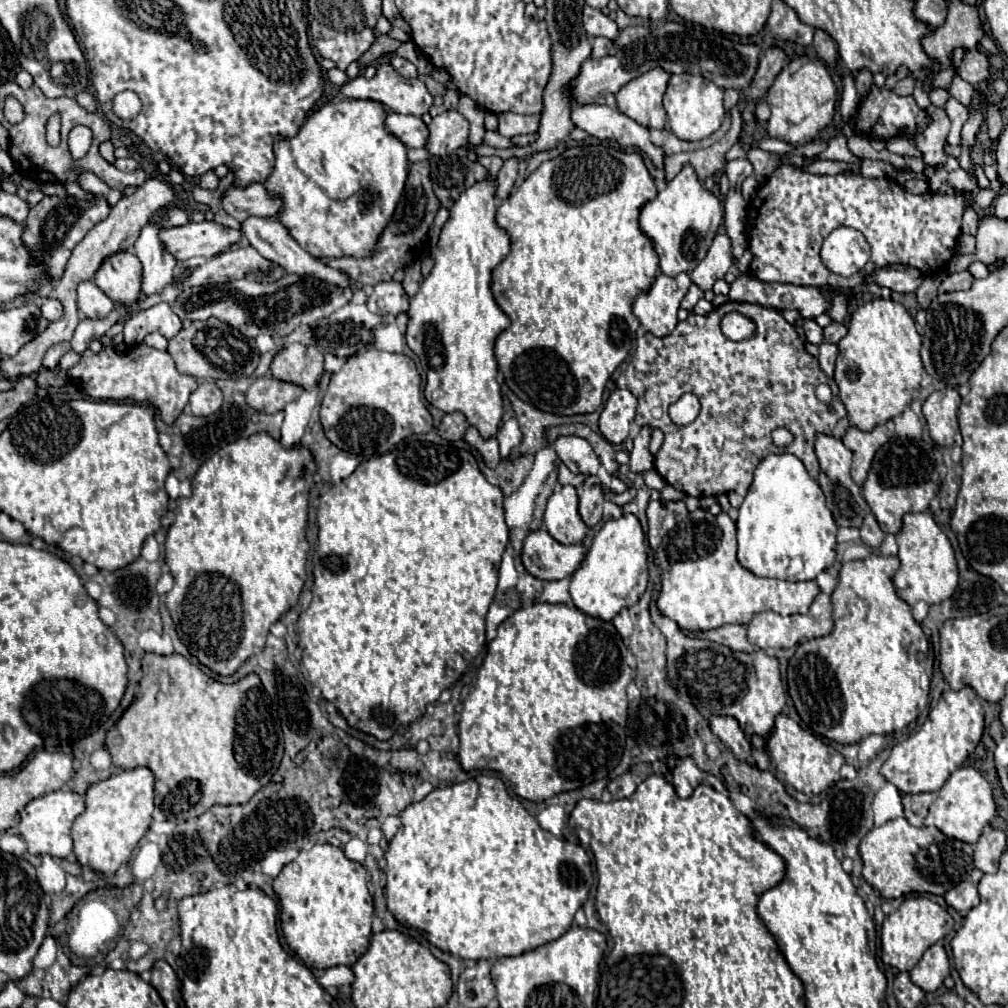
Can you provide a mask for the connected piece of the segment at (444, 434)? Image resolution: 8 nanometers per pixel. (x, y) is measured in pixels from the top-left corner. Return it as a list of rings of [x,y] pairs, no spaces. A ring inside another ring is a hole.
[[[460,411],[446,413],[438,427],[438,435],[446,441],[460,441],[468,429],[468,421]]]

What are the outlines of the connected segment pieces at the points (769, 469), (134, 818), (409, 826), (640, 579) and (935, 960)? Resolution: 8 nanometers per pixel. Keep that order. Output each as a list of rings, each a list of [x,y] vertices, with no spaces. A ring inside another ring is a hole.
[[[790,453],[768,455],[754,469],[754,481],[740,505],[738,527],[738,561],[758,577],[776,577],[788,581],[810,581],[828,569],[836,557],[836,523],[826,507],[822,489],[808,475],[802,461]]]
[[[134,767],[112,773],[86,791],[86,809],[74,819],[72,839],[78,863],[88,863],[100,873],[114,873],[126,863],[150,827],[154,811],[154,773],[148,767]]]
[[[479,774],[475,778],[468,779],[464,783],[456,785],[446,785],[446,787],[436,787],[430,791],[422,801],[408,805],[400,813],[402,825],[394,839],[388,845],[386,851],[386,899],[388,899],[388,909],[390,913],[400,921],[408,923],[410,927],[416,927],[420,931],[426,931],[428,939],[432,945],[440,947],[442,951],[450,951],[452,955],[460,959],[500,959],[502,955],[520,955],[522,951],[530,951],[530,947],[540,947],[542,943],[548,943],[550,939],[558,939],[558,935],[564,935],[572,921],[574,913],[582,907],[582,903],[588,897],[590,885],[592,885],[592,869],[590,869],[590,857],[586,851],[576,845],[576,843],[566,843],[554,837],[552,833],[544,831],[538,821],[520,805],[518,799],[510,797],[506,791],[506,785],[502,783],[500,777],[488,777],[485,774]]]
[[[622,515],[610,519],[594,535],[592,547],[582,567],[572,575],[570,595],[572,603],[594,617],[610,621],[620,609],[632,607],[648,587],[648,555],[644,543],[644,531],[636,515]]]
[[[940,941],[934,943],[930,949],[926,949],[918,965],[910,971],[912,983],[918,985],[922,991],[936,991],[948,975],[950,963]]]

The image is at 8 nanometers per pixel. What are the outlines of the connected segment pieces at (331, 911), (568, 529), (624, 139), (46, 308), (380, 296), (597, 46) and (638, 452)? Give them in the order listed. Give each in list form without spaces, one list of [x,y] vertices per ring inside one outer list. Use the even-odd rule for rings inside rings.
[[[314,845],[288,863],[274,879],[280,899],[280,925],[288,947],[314,969],[354,965],[368,949],[372,935],[374,901],[362,863],[346,859],[342,847]]]
[[[562,485],[552,493],[544,513],[544,525],[562,545],[574,545],[584,539],[588,527],[578,513],[578,495],[572,485]]]
[[[582,105],[574,107],[570,117],[572,123],[588,135],[594,135],[598,139],[614,139],[624,147],[638,147],[652,159],[656,167],[662,167],[664,151],[652,145],[648,129],[622,115],[618,109],[612,109],[608,105]]]
[[[48,297],[48,299],[40,305],[40,311],[42,311],[42,315],[44,315],[48,321],[56,321],[56,319],[62,317],[62,305],[60,305],[58,299],[52,299],[52,297]]]
[[[398,281],[378,283],[370,297],[366,299],[366,305],[376,315],[398,315],[402,311],[408,311],[408,295]]]
[[[594,37],[592,39],[592,57],[594,59],[600,59],[600,57],[608,55],[610,47],[612,47],[612,41],[610,39],[606,39],[606,37]]]
[[[642,427],[634,439],[634,449],[630,451],[630,463],[628,463],[630,471],[634,471],[634,473],[642,473],[642,471],[648,471],[654,467],[654,457],[648,451],[650,433],[652,433],[650,427]]]

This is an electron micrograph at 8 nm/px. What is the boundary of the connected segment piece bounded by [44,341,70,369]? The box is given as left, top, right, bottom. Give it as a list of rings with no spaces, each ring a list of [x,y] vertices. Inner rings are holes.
[[[64,341],[64,343],[58,343],[58,345],[52,345],[44,357],[44,367],[46,369],[56,369],[58,367],[58,361],[60,357],[70,349],[70,343]]]

